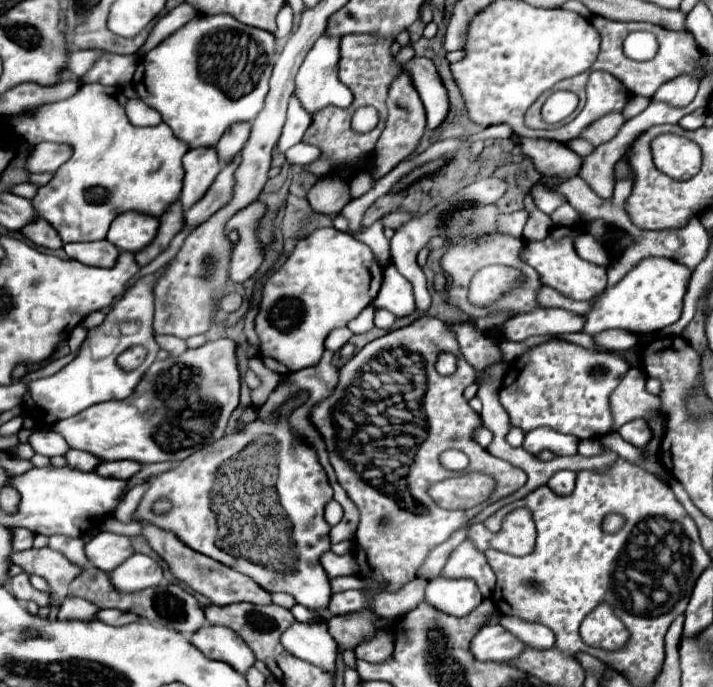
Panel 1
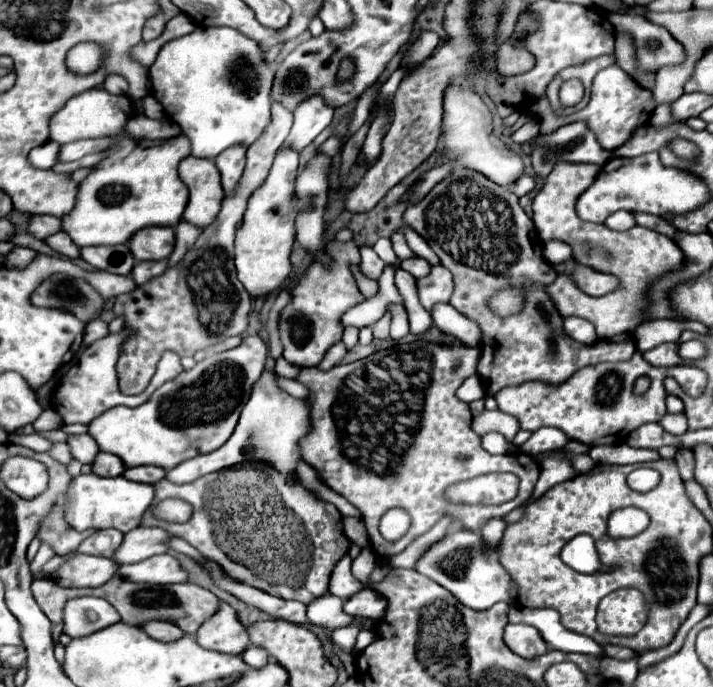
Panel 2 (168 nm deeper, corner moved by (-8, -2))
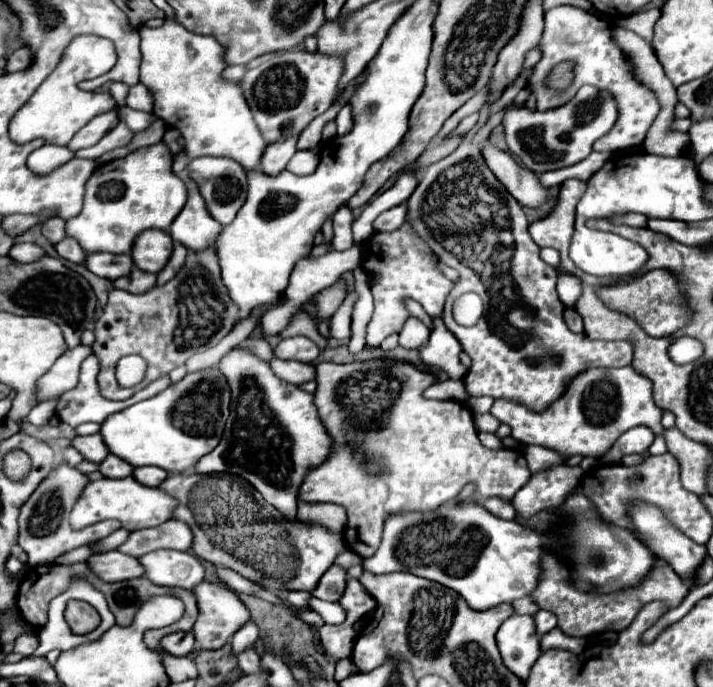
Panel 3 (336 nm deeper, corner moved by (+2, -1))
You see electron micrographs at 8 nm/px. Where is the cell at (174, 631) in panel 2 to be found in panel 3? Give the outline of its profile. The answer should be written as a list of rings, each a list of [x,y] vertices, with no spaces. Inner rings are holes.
[[[177,631],[177,633],[169,633],[165,635],[161,641],[161,647],[175,655],[175,657],[183,657],[187,653],[191,653],[195,649],[195,639],[193,639],[193,633],[185,633],[185,631]]]

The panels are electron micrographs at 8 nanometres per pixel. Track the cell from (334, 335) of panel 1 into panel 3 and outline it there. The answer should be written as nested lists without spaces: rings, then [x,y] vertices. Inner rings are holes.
[[[351,291],[347,295],[347,299],[343,301],[343,305],[337,309],[335,317],[329,319],[333,339],[349,339],[351,337],[351,311],[353,311],[353,305],[357,303],[357,299],[359,299],[359,295],[355,291]]]

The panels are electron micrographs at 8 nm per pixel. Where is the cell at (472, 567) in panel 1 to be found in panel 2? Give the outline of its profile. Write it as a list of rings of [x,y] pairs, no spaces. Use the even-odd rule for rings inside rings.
[[[491,518],[491,522],[487,522],[481,528],[481,536],[485,542],[489,542],[491,546],[495,546],[501,538],[503,538],[503,530],[507,528],[507,522],[503,518]]]

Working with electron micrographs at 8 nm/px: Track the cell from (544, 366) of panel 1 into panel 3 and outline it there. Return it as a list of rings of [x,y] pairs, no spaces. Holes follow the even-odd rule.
[[[591,367],[579,373],[567,387],[567,391],[549,405],[549,409],[533,411],[527,405],[511,399],[495,399],[491,415],[511,427],[511,437],[525,445],[541,445],[559,451],[561,455],[585,455],[599,459],[611,445],[631,427],[645,425],[655,435],[663,433],[661,409],[653,401],[651,381],[625,367]]]

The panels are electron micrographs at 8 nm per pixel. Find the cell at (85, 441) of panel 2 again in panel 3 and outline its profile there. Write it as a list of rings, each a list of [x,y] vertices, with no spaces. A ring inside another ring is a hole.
[[[99,433],[89,435],[89,437],[75,437],[71,441],[71,445],[83,455],[85,461],[93,461],[93,463],[101,463],[105,459],[105,455],[109,453]]]

